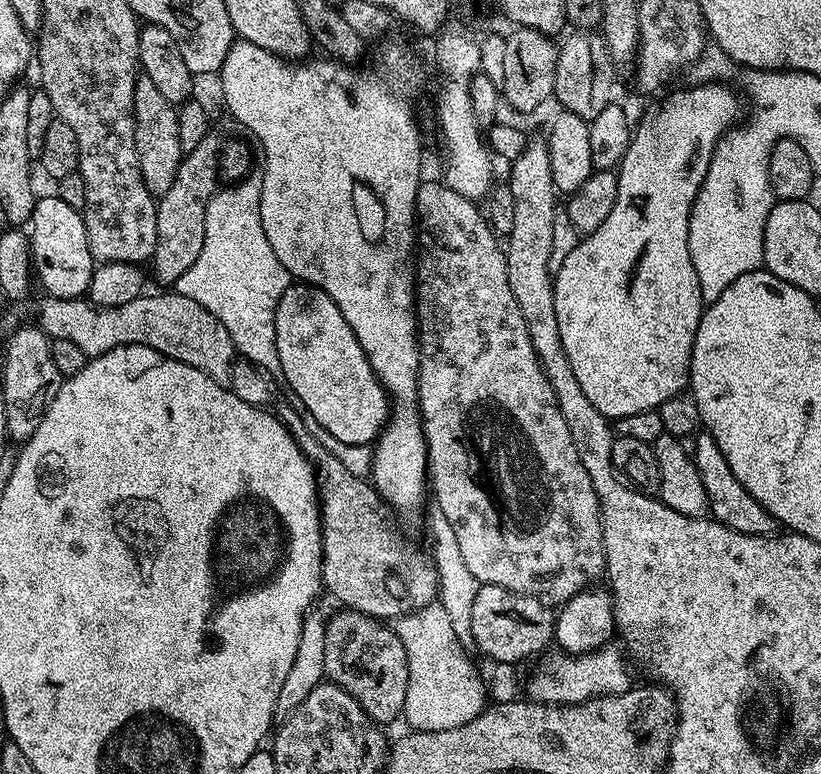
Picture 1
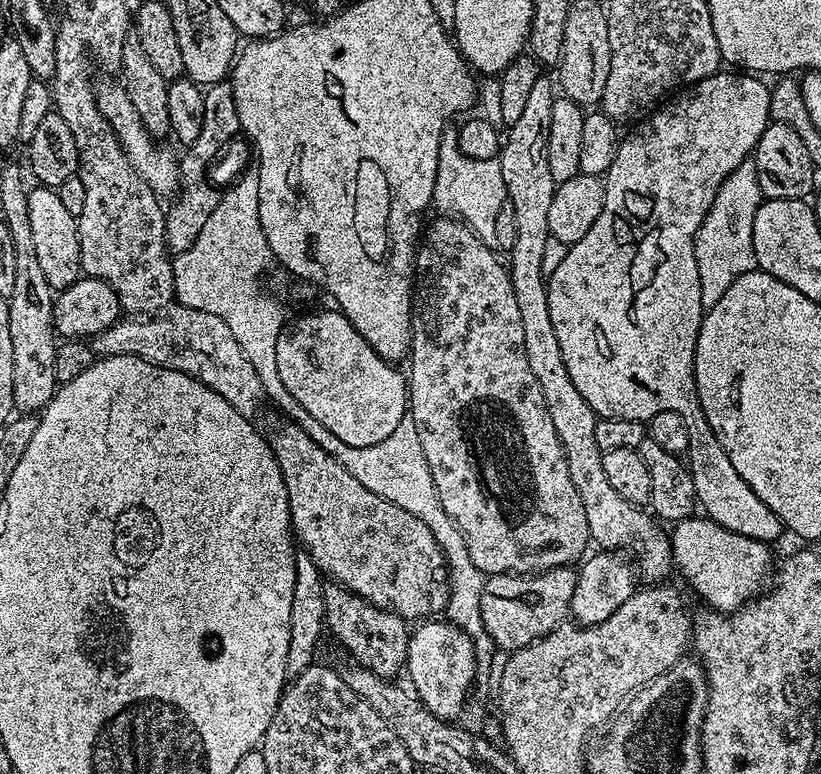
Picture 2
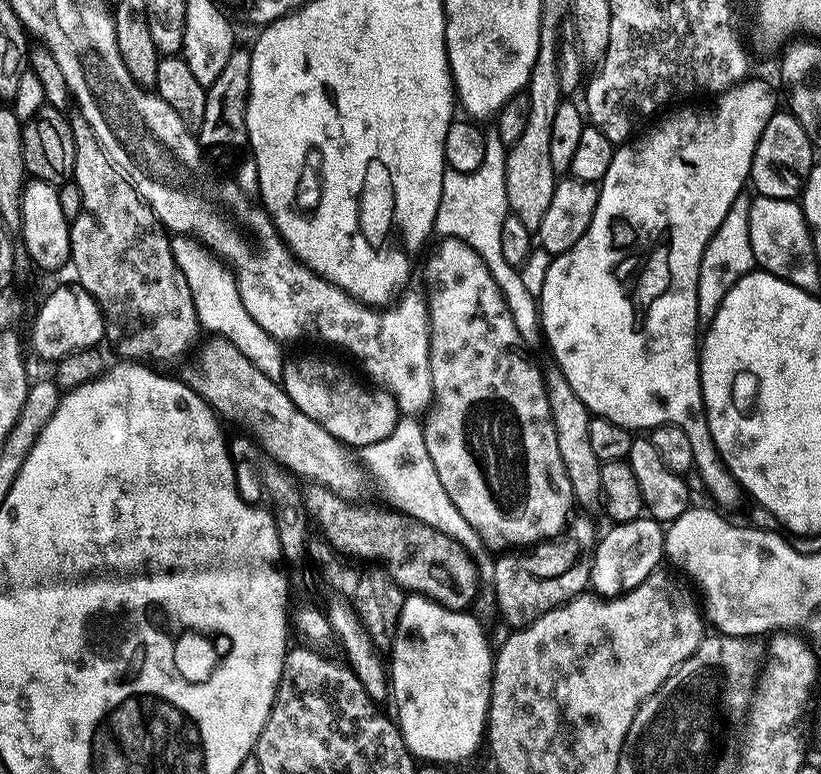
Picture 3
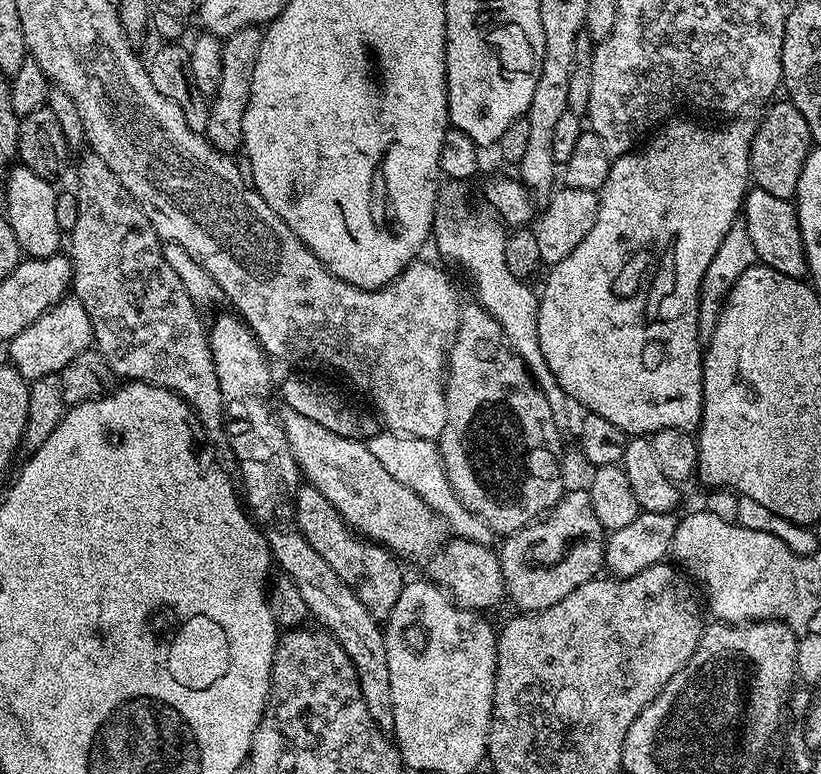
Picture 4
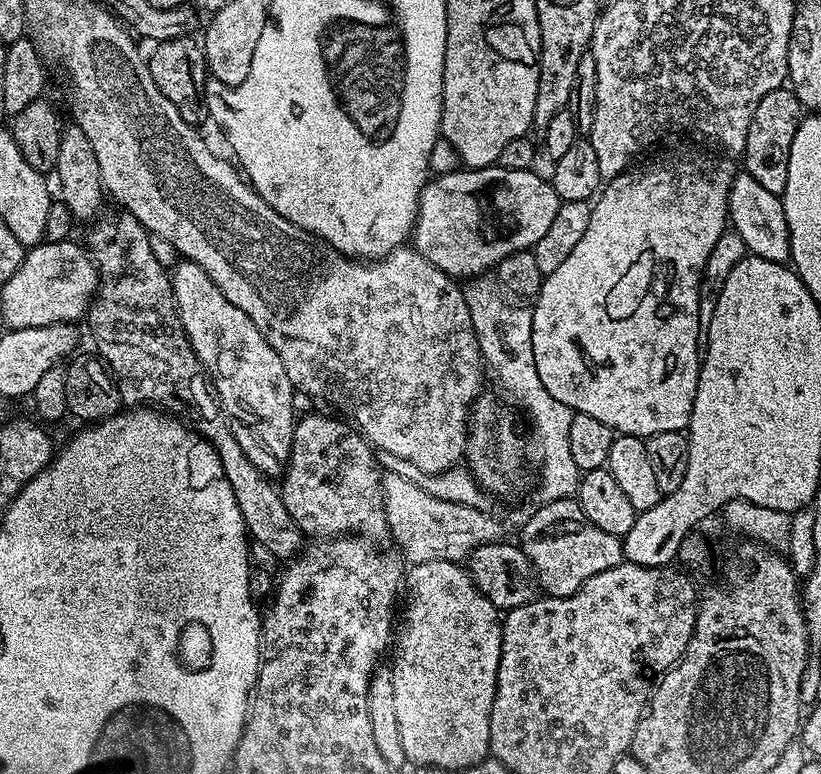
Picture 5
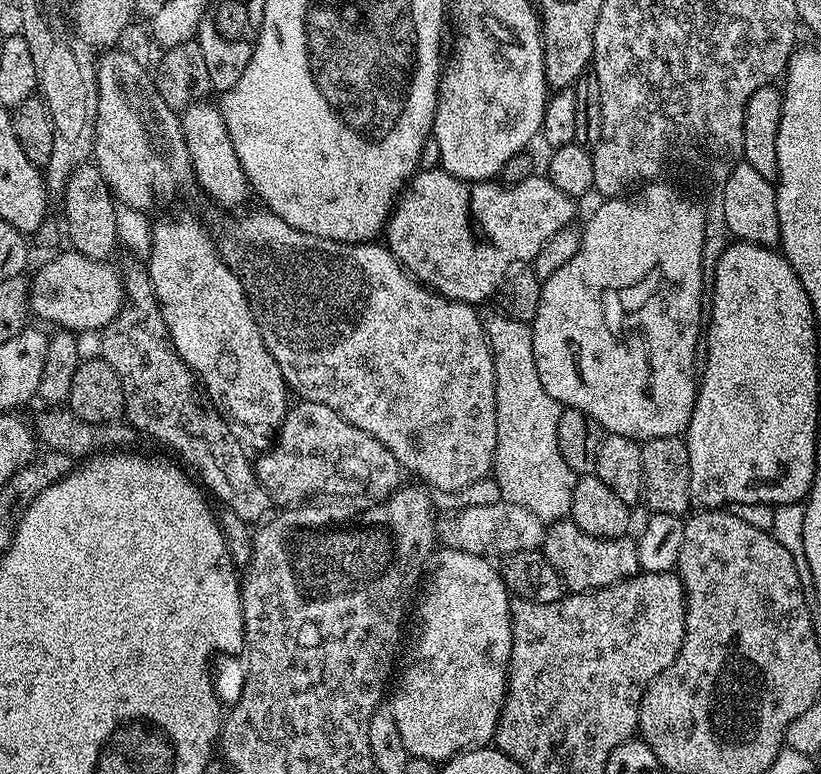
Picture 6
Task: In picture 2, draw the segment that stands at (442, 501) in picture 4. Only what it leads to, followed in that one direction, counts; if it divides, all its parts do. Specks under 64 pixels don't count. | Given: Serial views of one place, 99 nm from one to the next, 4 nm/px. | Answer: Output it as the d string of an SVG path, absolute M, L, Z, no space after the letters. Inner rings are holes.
M300 412L294 420L298 427L301 427L318 446L321 446L325 452L334 457L366 490L374 490L386 502L394 502L394 506L402 506L406 514L414 514L434 534L438 546L448 563L448 582L454 582L456 586L456 606L454 606L454 618L462 620L462 588L464 588L464 600L468 594L468 600L482 600L482 586L485 582L485 575L474 562L470 562L470 550L466 550L466 538L462 538L462 530L454 526L450 514L442 510L442 502L438 498L438 490L434 486L434 478L430 474L430 466L426 466L426 454L422 454L422 442L418 442L418 426L414 426L414 418L411 414L402 418L398 422L398 430L390 434L390 438L382 438L374 446L346 446L342 438L335 437L334 434L327 430L326 426L320 422L314 422L310 414Z

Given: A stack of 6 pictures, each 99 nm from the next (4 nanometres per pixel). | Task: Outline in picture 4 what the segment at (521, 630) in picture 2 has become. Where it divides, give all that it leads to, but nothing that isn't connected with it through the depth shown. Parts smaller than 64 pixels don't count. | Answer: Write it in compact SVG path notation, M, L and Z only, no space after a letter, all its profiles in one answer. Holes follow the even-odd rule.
M583 488L565 491L553 508L548 509L543 518L537 518L517 530L507 533L503 537L504 545L498 548L500 565L502 566L502 578L504 579L504 591L507 599L517 604L521 613L541 612L554 602L562 602L566 594L574 594L578 586L582 586L587 580L597 579L605 567L604 546L606 533L602 522L592 509L590 494Z

